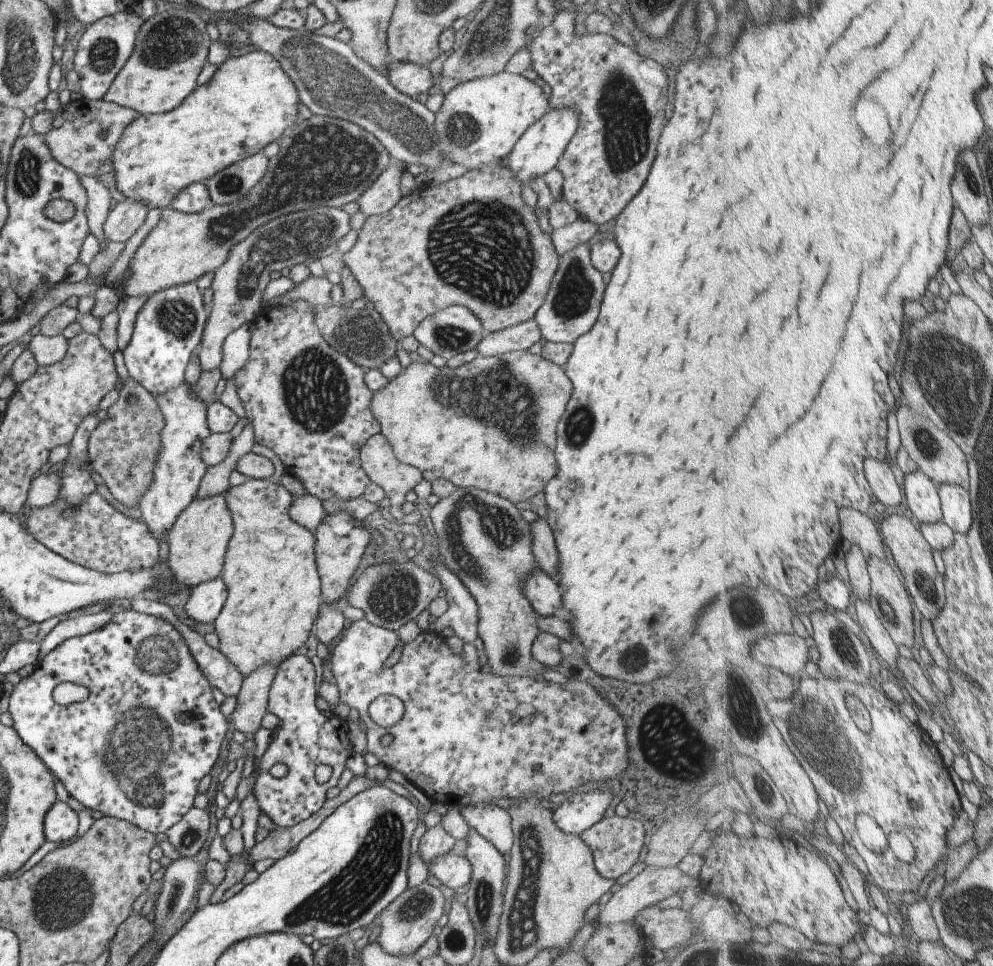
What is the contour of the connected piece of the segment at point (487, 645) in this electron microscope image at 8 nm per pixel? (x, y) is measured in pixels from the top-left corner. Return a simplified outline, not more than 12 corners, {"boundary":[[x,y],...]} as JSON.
{"boundary":[[457,488],[431,508],[440,562],[478,607],[495,675],[543,678],[522,585],[530,523]]}

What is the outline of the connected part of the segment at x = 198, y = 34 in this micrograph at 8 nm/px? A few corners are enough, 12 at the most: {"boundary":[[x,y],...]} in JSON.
{"boundary":[[187,8],[142,22],[101,99],[139,116],[196,88],[211,41]]}

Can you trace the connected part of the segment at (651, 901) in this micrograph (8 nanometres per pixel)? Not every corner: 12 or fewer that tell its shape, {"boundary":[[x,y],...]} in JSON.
{"boundary":[[645,865],[603,908],[623,922],[688,889],[677,867]]}

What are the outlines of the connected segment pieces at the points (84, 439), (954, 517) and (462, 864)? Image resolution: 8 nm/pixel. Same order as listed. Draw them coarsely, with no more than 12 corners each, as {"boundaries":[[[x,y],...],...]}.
{"boundaries":[[[88,415],[67,444],[58,496],[77,509],[96,492],[87,444],[98,420]],[[939,485],[943,520],[969,534],[975,513],[969,489]],[[446,853],[426,866],[455,893],[472,878],[469,862]]]}

